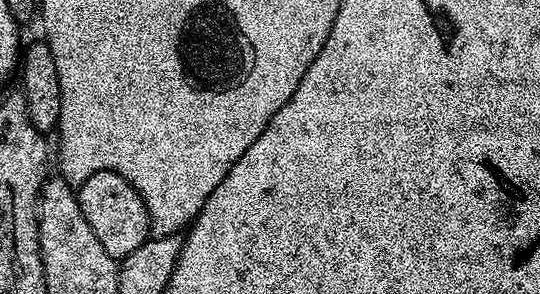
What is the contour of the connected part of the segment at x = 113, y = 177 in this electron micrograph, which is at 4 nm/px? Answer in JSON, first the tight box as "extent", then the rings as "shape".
{"extent":[76,171,150,259],"shape":[[[103,171],[94,173],[94,177],[86,177],[86,181],[79,184],[76,199],[80,202],[82,217],[86,217],[90,229],[94,229],[94,237],[98,237],[102,249],[106,249],[112,259],[125,259],[149,239],[150,224],[144,199],[134,185],[116,171]]]}

